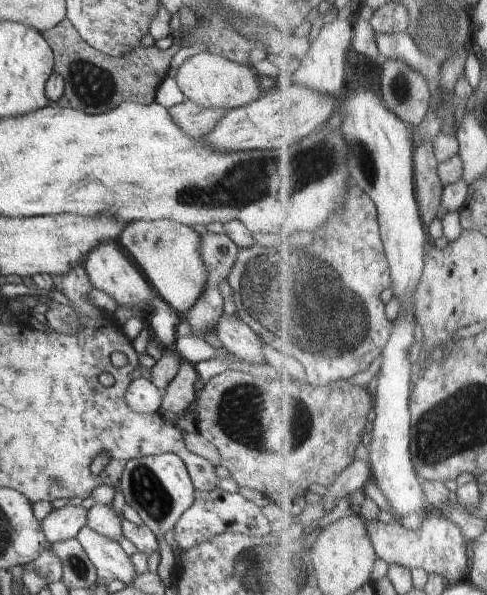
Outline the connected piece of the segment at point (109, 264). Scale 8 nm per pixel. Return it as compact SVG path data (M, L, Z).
M101 242L87 254L83 263L87 276L91 284L97 290L106 292L119 304L119 306L128 307L146 307L143 317L151 309L151 301L155 298L156 293L151 288L143 274L129 260L127 254L120 248L117 242Z

